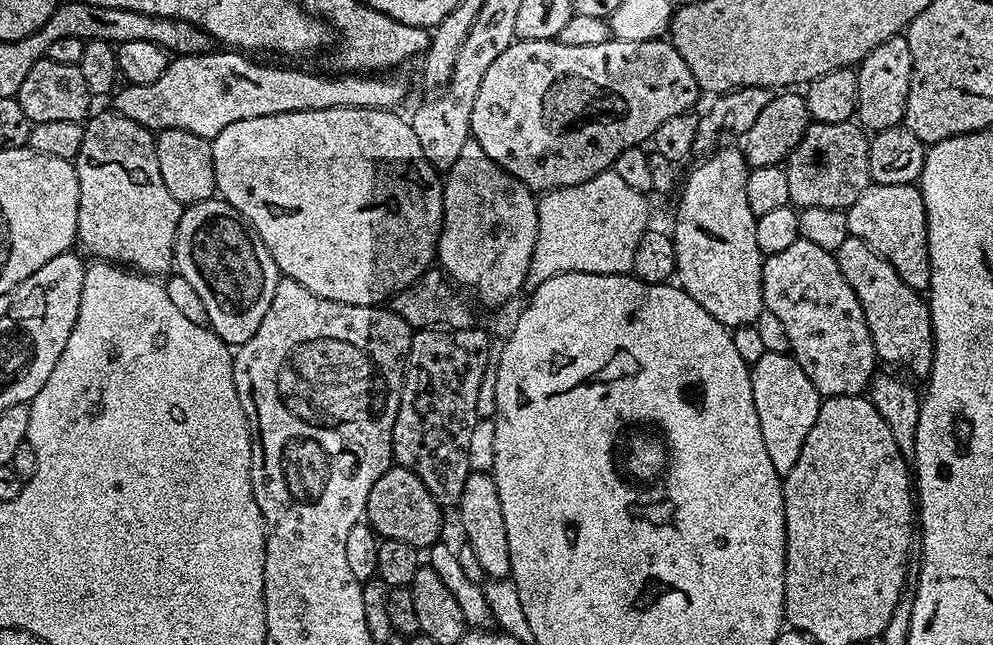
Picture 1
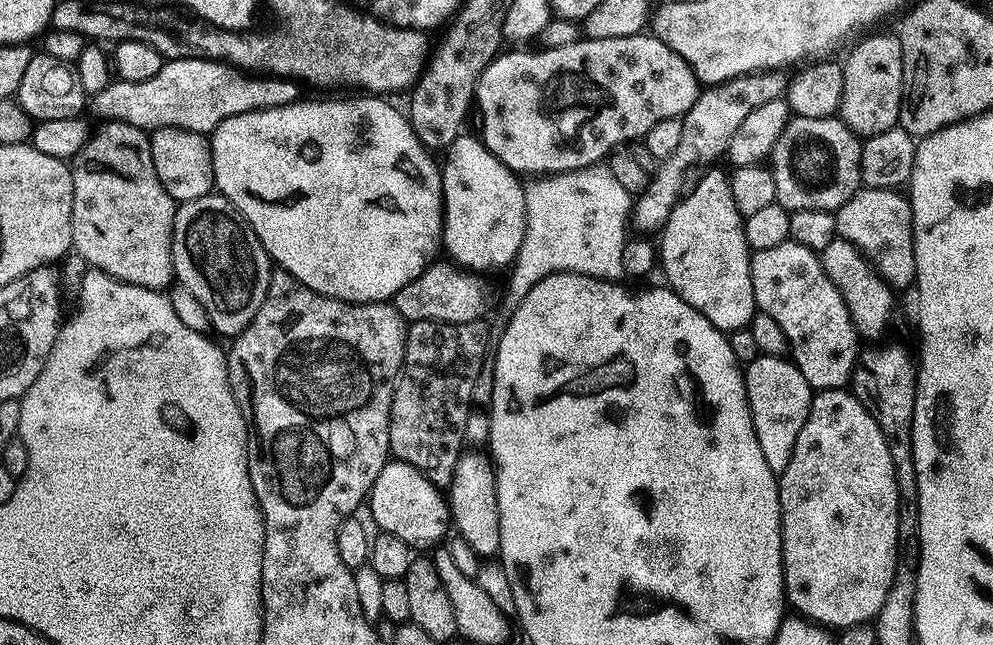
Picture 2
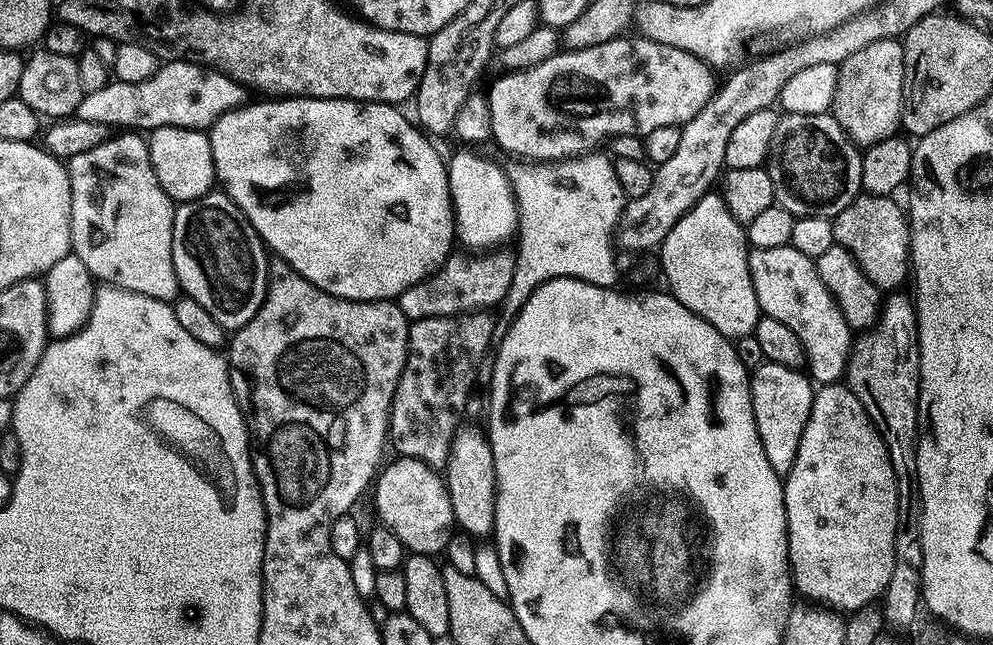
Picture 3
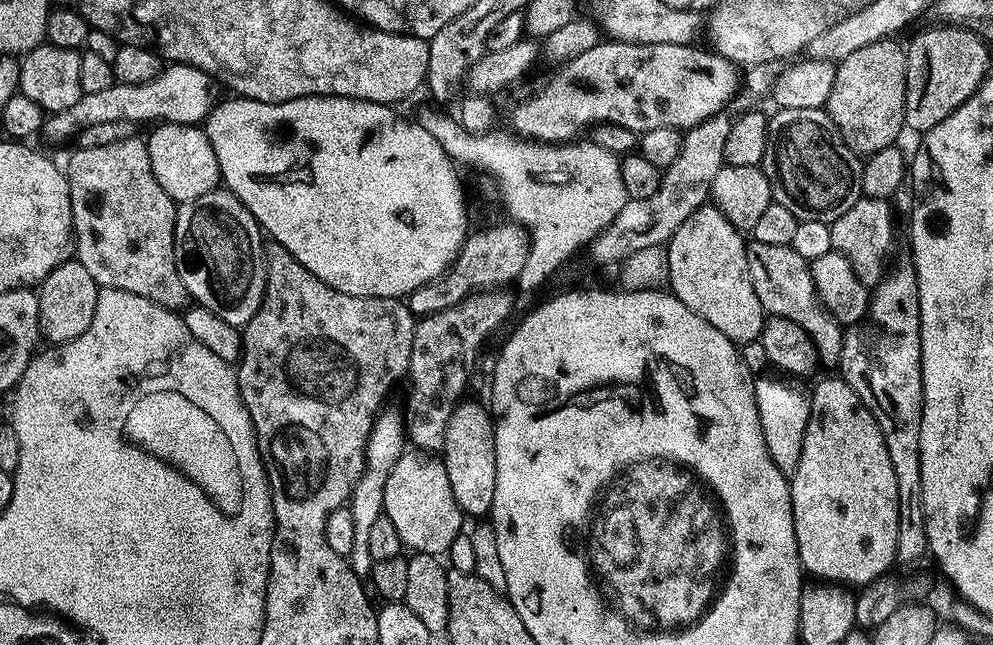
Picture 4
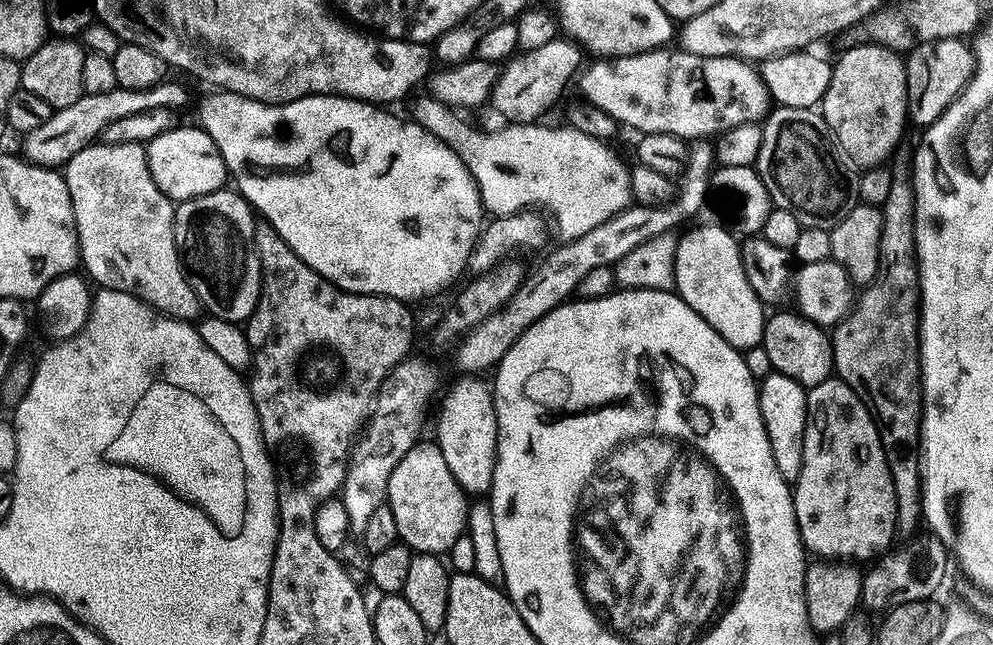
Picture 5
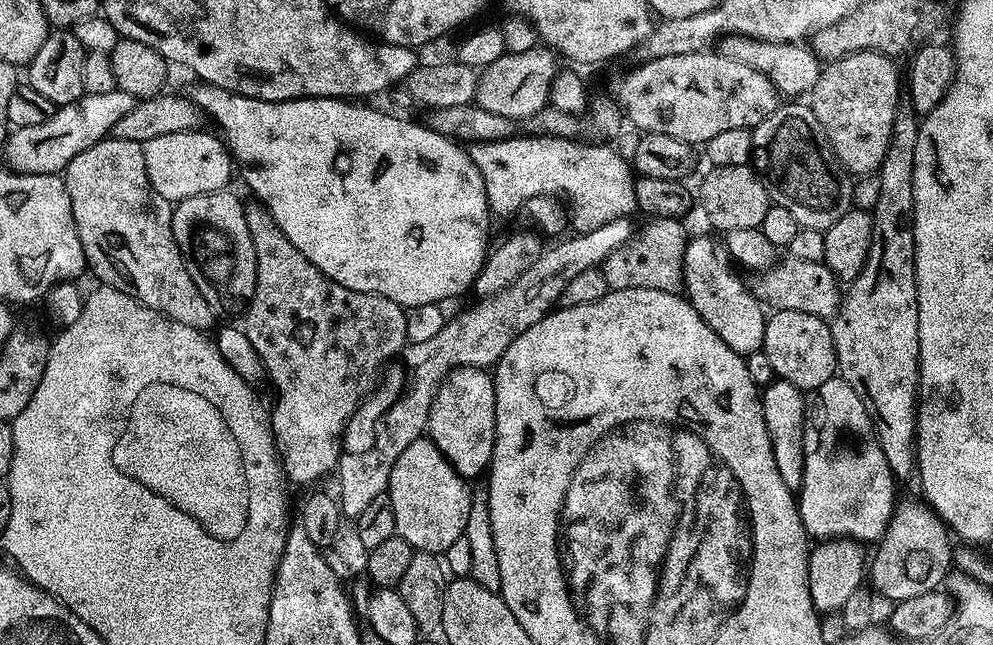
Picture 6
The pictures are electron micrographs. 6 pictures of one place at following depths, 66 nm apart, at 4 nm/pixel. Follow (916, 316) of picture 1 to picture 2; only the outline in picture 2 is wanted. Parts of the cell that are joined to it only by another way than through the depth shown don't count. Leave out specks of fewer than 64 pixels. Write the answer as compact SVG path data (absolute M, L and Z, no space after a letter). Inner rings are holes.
M834 239L830 242L830 246L826 246L826 250L822 250L818 255L824 273L842 294L846 302L846 310L857 333L861 337L878 335L887 326L888 315L892 312L893 289L877 275L868 260L850 242Z

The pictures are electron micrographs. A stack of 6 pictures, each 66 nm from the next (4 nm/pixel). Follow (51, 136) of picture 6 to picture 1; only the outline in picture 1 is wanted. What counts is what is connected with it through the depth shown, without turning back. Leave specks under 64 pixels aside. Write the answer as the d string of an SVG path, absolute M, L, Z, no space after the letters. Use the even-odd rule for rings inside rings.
M209 50L202 56L176 56L168 65L168 69L162 74L162 78L157 78L155 82L146 82L145 84L125 83L123 86L115 89L114 95L111 97L111 107L118 114L122 114L126 118L130 118L134 122L138 122L143 128L153 130L163 130L173 128L174 130L190 130L190 134L198 134L203 140L213 141L222 130L226 130L226 126L230 126L239 120L246 118L260 118L269 116L270 114L284 114L286 112L297 112L298 110L320 110L322 108L345 108L346 106L354 106L355 108L386 108L395 109L395 104L400 104L407 94L408 88L404 85L404 80L400 74L335 74L336 76L323 76L320 72L303 72L300 68L271 68L268 64L255 64L252 60L247 60L247 55L239 54L234 50L220 50L224 52L215 52Z

